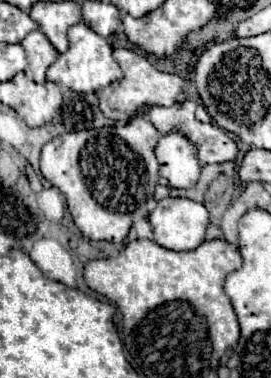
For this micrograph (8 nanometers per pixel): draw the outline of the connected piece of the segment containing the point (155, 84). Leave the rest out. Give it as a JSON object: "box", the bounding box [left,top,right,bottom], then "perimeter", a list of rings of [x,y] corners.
{"box":[98,48,184,122],"perimeter":[[[116,48],[114,50],[114,58],[120,64],[124,78],[98,90],[98,98],[100,98],[100,110],[106,118],[116,120],[116,122],[128,122],[132,116],[136,116],[138,112],[146,110],[148,106],[172,106],[178,102],[182,88],[184,88],[184,80],[178,74],[170,74],[170,72],[160,72],[158,68],[154,68],[146,56],[126,50],[126,48]]]}

